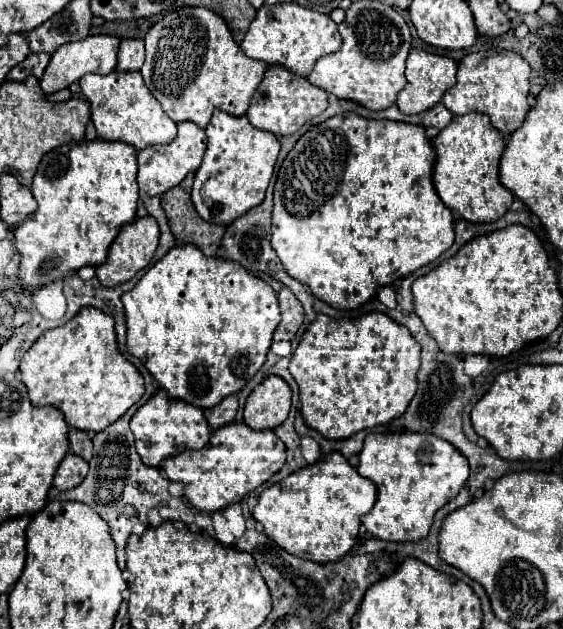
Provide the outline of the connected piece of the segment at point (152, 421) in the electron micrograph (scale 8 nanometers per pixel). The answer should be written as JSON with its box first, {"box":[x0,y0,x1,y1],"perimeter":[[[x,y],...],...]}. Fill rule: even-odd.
{"box":[130,390,210,468],"perimeter":[[[164,390],[156,392],[144,406],[136,410],[136,414],[130,420],[130,428],[136,438],[136,450],[146,466],[158,468],[162,460],[168,456],[174,456],[172,450],[200,450],[208,444],[210,438],[210,426],[204,418],[204,412],[192,404],[172,400],[166,396]]]}

